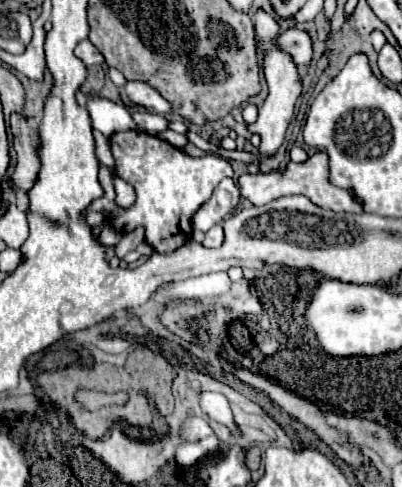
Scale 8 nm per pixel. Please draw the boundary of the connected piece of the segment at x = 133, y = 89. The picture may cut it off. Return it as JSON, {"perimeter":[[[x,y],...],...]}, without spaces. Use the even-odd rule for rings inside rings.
{"perimeter":[[[128,81],[126,87],[124,87],[128,99],[132,103],[136,103],[138,107],[144,107],[148,111],[154,111],[158,115],[166,115],[170,113],[170,103],[154,89],[150,87],[148,83],[142,83],[142,81]]]}

